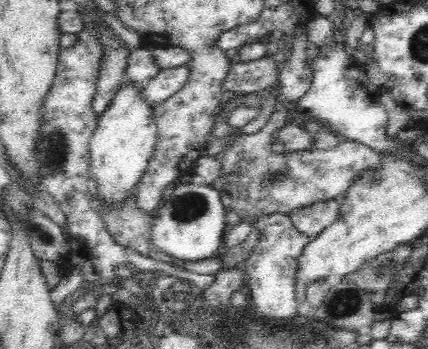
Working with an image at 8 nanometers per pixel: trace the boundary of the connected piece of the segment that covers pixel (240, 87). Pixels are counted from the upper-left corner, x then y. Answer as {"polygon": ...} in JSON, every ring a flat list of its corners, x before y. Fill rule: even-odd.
{"polygon":[[264,56,248,63,236,60,229,68,221,87,223,91,233,91,236,94,260,92,277,85,279,71,272,56]]}

